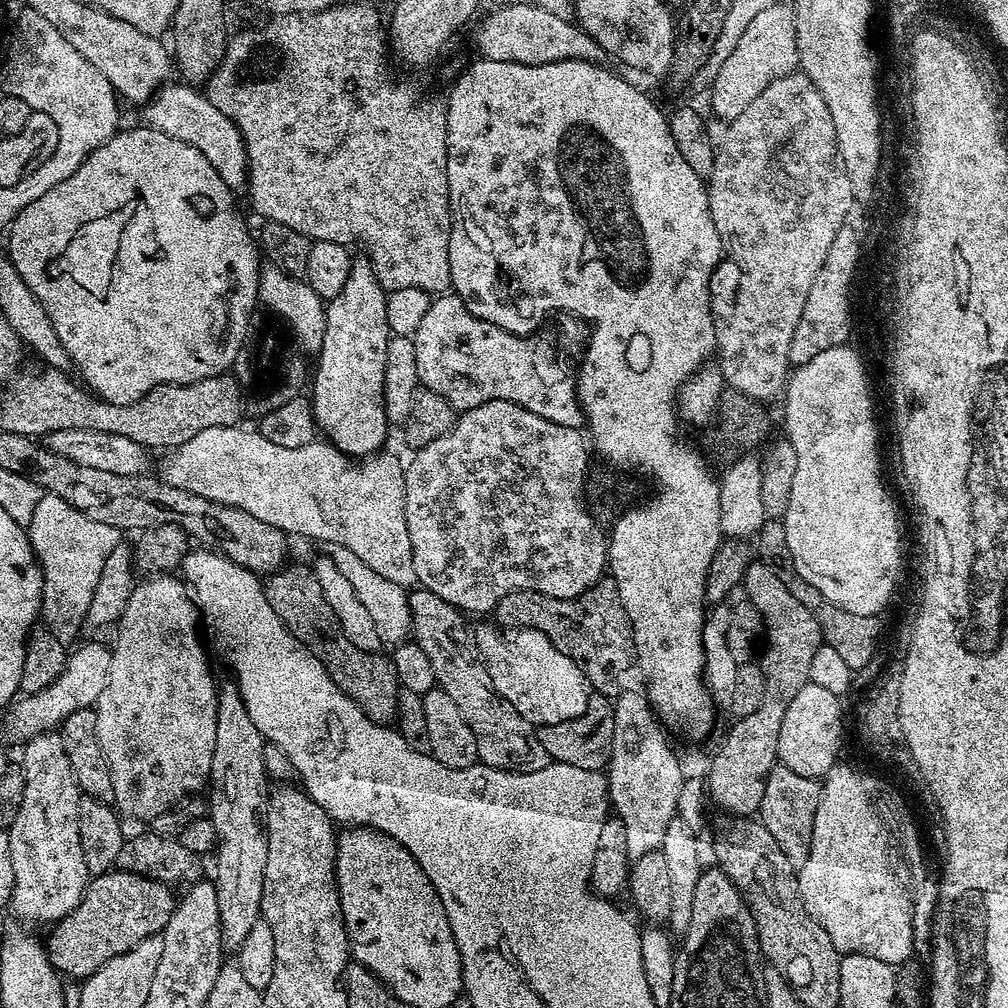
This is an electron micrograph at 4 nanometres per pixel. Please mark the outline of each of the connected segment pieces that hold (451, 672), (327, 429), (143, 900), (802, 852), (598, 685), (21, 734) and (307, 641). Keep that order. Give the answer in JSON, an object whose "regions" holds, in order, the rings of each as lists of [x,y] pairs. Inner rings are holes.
{"regions":[[[[417,587],[415,591],[416,593],[413,591],[410,596],[415,644],[430,660],[431,669],[434,670],[436,678],[435,683],[446,694],[450,694],[450,699],[458,706],[458,710],[462,710],[462,718],[466,718],[470,730],[474,730],[474,742],[478,742],[479,763],[507,772],[521,771],[520,760],[525,760],[528,763],[525,765],[537,768],[547,766],[550,762],[548,754],[539,744],[539,738],[533,726],[521,719],[518,710],[500,699],[495,689],[492,688],[490,674],[487,673],[487,665],[481,659],[473,633],[471,631],[468,633],[468,624],[464,621],[467,619],[462,615],[460,609],[455,608],[450,602],[438,598],[438,594],[434,594],[430,590]]],[[[360,254],[352,261],[346,286],[325,307],[325,336],[310,380],[312,413],[317,429],[328,435],[327,443],[349,458],[381,451],[390,431],[384,409],[386,346],[390,335],[386,318],[388,295],[367,255]]],[[[113,870],[103,872],[100,876],[92,876],[78,906],[74,906],[74,910],[70,910],[70,914],[66,914],[61,920],[56,921],[54,927],[49,931],[53,932],[49,934],[48,940],[46,936],[50,962],[55,966],[57,972],[65,977],[73,976],[76,979],[73,981],[76,982],[93,976],[106,962],[110,962],[110,958],[138,946],[138,942],[142,942],[142,938],[161,935],[167,923],[170,922],[172,912],[178,903],[177,897],[172,897],[172,892],[173,889],[169,885],[133,872]]],[[[777,762],[766,777],[766,790],[762,794],[762,802],[758,819],[761,824],[770,830],[774,842],[786,854],[798,870],[810,858],[810,842],[814,834],[814,814],[818,810],[818,798],[820,797],[820,780],[802,778],[802,774],[794,774],[785,764]]],[[[601,578],[590,590],[586,590],[575,600],[559,600],[550,598],[541,592],[511,592],[498,602],[494,609],[495,623],[501,629],[517,630],[532,628],[547,636],[562,654],[572,659],[578,669],[582,670],[591,687],[599,695],[609,698],[617,695],[621,687],[620,679],[628,672],[628,667],[633,667],[636,658],[636,647],[634,646],[634,634],[630,626],[630,618],[626,614],[626,606],[622,606],[622,598],[618,594],[618,586],[611,578]]],[[[88,644],[75,648],[71,649],[68,661],[64,663],[62,674],[58,674],[53,684],[46,686],[46,690],[17,699],[7,709],[8,717],[4,720],[4,728],[14,739],[20,740],[19,742],[33,740],[38,734],[59,729],[64,720],[70,714],[74,714],[74,710],[82,710],[95,705],[108,677],[108,660],[104,658],[92,660],[92,648]]],[[[289,563],[278,572],[271,573],[263,581],[264,593],[270,602],[270,606],[274,606],[274,614],[278,614],[280,621],[288,627],[290,634],[294,634],[294,638],[298,638],[298,642],[302,642],[302,646],[306,646],[323,662],[324,668],[330,674],[332,681],[345,694],[352,697],[360,705],[360,709],[375,724],[391,725],[396,719],[396,699],[399,698],[402,691],[391,655],[385,654],[383,651],[367,652],[366,650],[358,650],[354,646],[354,642],[350,642],[350,638],[346,638],[346,634],[342,634],[342,626],[330,610],[326,597],[322,595],[322,586],[318,582],[315,571],[309,565],[307,568],[304,564],[291,564]]]]}

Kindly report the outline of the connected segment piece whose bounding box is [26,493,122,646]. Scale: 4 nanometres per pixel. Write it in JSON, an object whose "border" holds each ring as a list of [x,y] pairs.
{"border":[[[41,495],[26,531],[43,574],[41,621],[65,646],[84,630],[88,608],[108,555],[121,543],[121,529],[95,522],[70,506],[65,499]]]}

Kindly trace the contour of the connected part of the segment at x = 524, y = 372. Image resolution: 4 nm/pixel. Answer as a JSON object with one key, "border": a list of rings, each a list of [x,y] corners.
{"border":[[[440,294],[433,299],[430,310],[426,310],[414,337],[414,354],[418,357],[418,378],[421,385],[446,398],[452,408],[467,410],[482,406],[482,402],[509,400],[550,422],[558,422],[558,426],[576,428],[576,413],[580,410],[580,402],[574,395],[576,384],[568,384],[568,376],[556,376],[556,364],[552,364],[552,352],[548,352],[548,344],[542,344],[542,376],[538,376],[542,380],[538,382],[532,364],[528,364],[536,360],[528,356],[530,348],[530,344],[518,342],[518,336],[514,334],[502,334],[501,328],[485,326],[484,320],[474,315],[465,306],[464,300],[455,294]]]}

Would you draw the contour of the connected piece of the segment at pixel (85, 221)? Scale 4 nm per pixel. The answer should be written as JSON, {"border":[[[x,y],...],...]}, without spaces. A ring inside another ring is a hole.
{"border":[[[125,127],[117,131],[105,144],[98,146],[98,150],[94,150],[86,162],[82,162],[82,166],[78,166],[78,170],[66,178],[66,182],[58,182],[58,186],[46,190],[42,198],[30,202],[26,210],[19,212],[6,232],[6,251],[14,262],[14,270],[22,274],[22,282],[30,286],[34,298],[42,302],[42,310],[50,314],[50,322],[54,322],[58,342],[62,342],[71,367],[80,371],[79,379],[95,395],[111,404],[138,402],[150,389],[157,388],[160,384],[189,384],[227,373],[246,338],[248,324],[254,318],[255,312],[252,311],[258,308],[262,269],[262,256],[257,241],[253,233],[252,236],[248,233],[248,228],[236,209],[233,189],[222,182],[218,170],[214,170],[214,166],[210,166],[210,162],[206,162],[204,155],[194,146],[162,134],[157,128],[139,127]]]}

